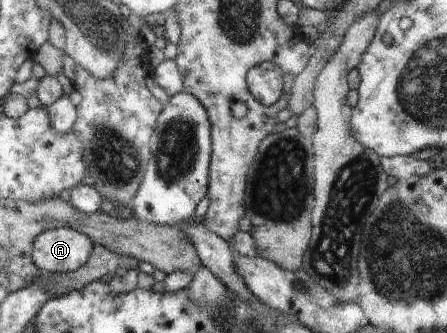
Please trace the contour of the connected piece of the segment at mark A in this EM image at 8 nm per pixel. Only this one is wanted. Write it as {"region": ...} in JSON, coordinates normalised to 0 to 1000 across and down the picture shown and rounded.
{"region":[[[168,685],[112,688],[78,730],[78,787],[110,823],[168,817],[204,784],[213,721]]]}

